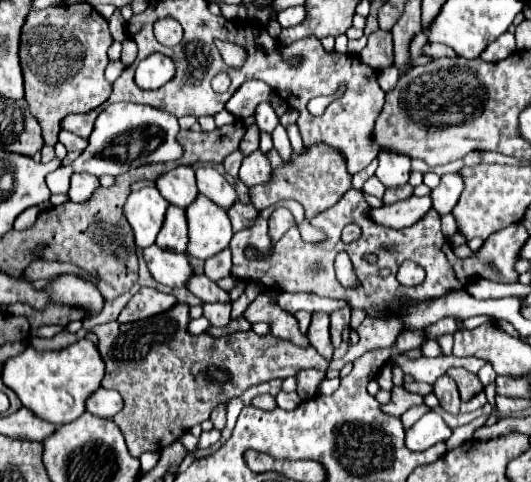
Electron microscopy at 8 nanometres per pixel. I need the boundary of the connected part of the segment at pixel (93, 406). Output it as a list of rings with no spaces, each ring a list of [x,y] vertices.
[[[104,387],[94,391],[86,401],[86,411],[96,417],[104,417],[104,419],[112,419],[114,413],[118,413],[120,409],[122,409],[120,393],[104,389]]]

